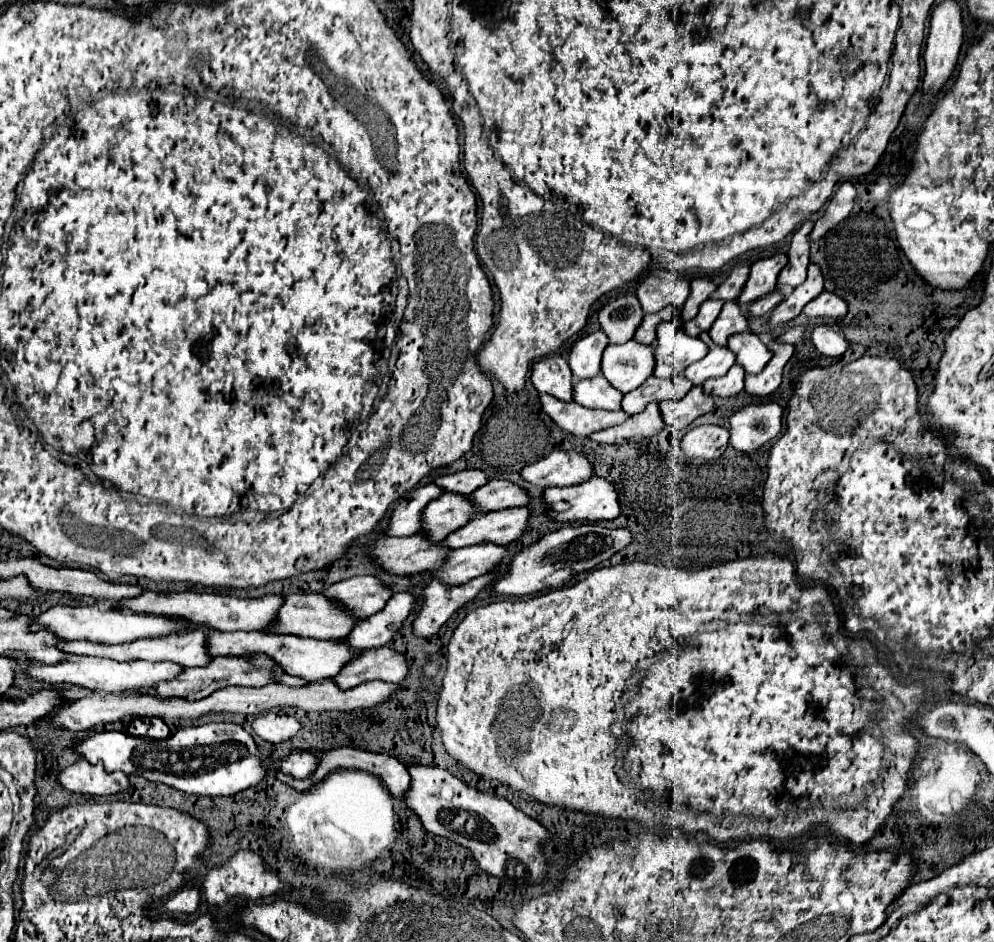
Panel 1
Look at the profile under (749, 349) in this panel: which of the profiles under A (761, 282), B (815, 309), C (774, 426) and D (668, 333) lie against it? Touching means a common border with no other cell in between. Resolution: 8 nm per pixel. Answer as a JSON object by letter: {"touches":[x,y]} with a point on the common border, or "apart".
{"A":"apart","B":"apart","C":"apart","D":"apart"}

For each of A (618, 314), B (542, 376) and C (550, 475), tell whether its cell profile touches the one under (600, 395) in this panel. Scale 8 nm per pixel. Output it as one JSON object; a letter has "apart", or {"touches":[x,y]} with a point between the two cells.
{"A":"apart","B":{"touches":[572,390]},"C":"apart"}

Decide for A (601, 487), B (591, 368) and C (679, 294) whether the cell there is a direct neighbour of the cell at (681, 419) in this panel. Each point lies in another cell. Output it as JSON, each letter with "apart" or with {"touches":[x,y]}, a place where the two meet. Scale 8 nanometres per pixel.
{"A":"apart","B":"apart","C":"apart"}

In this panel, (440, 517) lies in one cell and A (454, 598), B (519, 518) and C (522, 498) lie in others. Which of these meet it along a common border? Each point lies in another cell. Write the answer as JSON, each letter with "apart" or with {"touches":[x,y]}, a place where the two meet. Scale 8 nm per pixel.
{"A":"apart","B":{"touches":[460,527]},"C":{"touches":[473,504]}}

